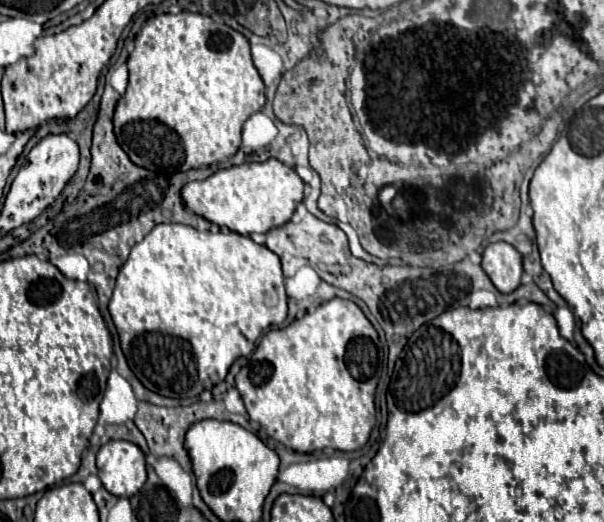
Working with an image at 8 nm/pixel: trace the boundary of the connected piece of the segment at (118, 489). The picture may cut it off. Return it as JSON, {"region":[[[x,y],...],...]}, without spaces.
{"region":[[[108,441],[98,451],[98,477],[116,497],[132,497],[146,483],[146,461],[138,445]]]}

